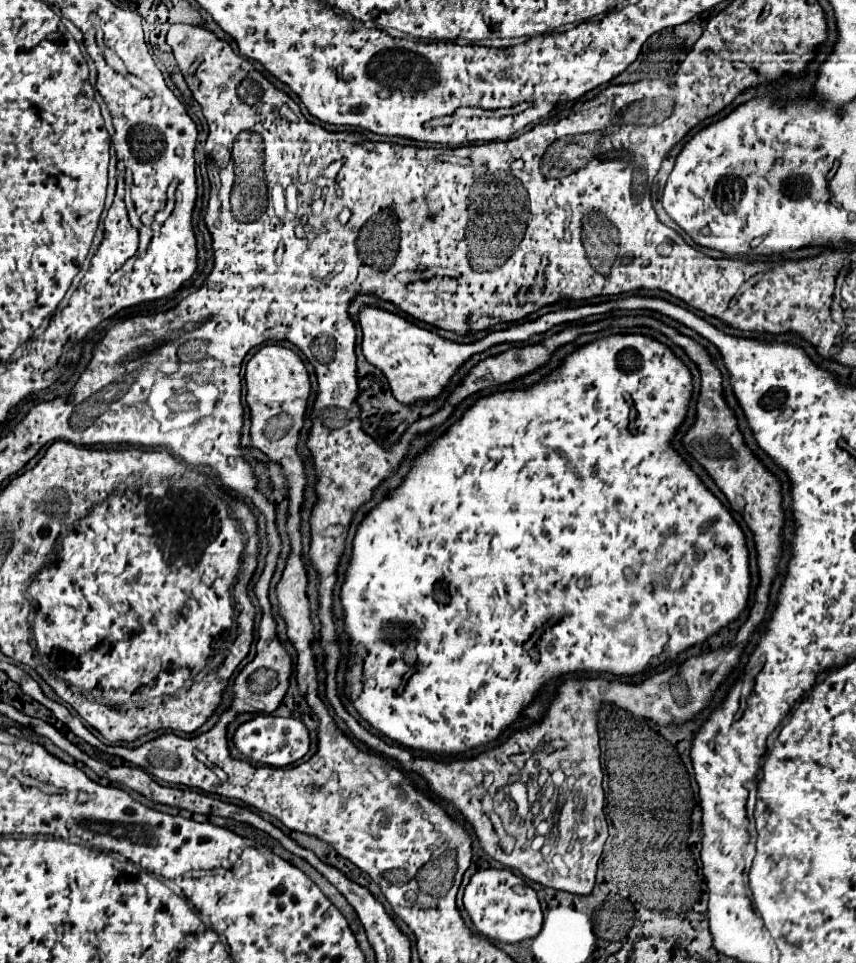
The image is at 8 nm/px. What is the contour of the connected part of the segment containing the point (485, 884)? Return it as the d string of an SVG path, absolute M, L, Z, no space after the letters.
M489 868L473 874L463 894L463 906L475 930L489 940L517 944L525 938L535 938L543 928L543 912L535 890L527 886L521 876L505 868Z

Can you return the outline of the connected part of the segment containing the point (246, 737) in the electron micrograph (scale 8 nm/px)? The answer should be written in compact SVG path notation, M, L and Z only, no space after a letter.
M257 714L251 720L243 722L235 730L233 744L239 750L239 754L243 754L249 760L281 768L281 766L289 766L289 764L297 762L299 758L303 758L307 754L309 732L307 732L305 724L295 720L295 718L279 718L279 716L273 716L273 714Z

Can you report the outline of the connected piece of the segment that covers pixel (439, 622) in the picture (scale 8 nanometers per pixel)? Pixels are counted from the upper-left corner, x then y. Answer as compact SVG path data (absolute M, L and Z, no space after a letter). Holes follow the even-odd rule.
M607 334L601 336L589 344L583 344L579 348L575 348L561 366L561 380L551 378L545 382L539 382L535 388L531 390L501 390L501 392L493 392L489 396L481 396L477 398L465 412L463 416L451 424L451 428L437 440L433 440L421 454L415 456L405 480L393 490L389 492L373 510L369 510L365 514L365 518L361 520L361 524L357 526L355 532L355 540L353 540L353 554L345 572L345 580L341 584L341 608L343 608L343 624L345 624L345 632L349 636L349 650L355 652L357 648L365 648L365 658L363 658L363 674L361 674L361 682L363 682L363 690L355 696L347 696L349 702L353 704L353 708L359 712L359 716L369 722L369 726L373 730L377 730L379 734L391 738L393 742L397 742L403 748L409 750L423 750L429 754L439 754L439 756L457 756L457 754L465 754L467 750L473 750L477 746L483 746L487 742L497 740L507 728L511 728L515 722L519 722L523 718L523 710L527 706L531 706L535 702L535 696L541 688L545 688L549 682L559 680L567 674L573 672L595 672L595 674L613 674L617 678L635 678L639 674L645 672L647 664L651 662L651 658L655 656L671 656L671 660L677 660L679 654L683 654L687 648L705 642L707 638L711 638L713 634L717 634L721 628L725 628L727 624L731 624L733 620L737 620L745 610L747 610L747 600L749 600L749 588L751 588L751 570L749 570L749 550L747 550L747 538L741 530L741 526L737 524L737 520L733 518L731 510L703 484L703 480L693 472L693 468L689 466L689 462L677 452L677 448L673 448L673 438L679 430L679 426L685 422L687 412L689 412L689 402L693 396L693 374L687 368L687 364L675 356L675 352L661 344L659 340L645 336L645 334ZM625 394L631 394L635 406L637 406L637 432L629 430L629 404L625 400ZM625 568L633 568L637 572L637 580L627 580L623 576Z

